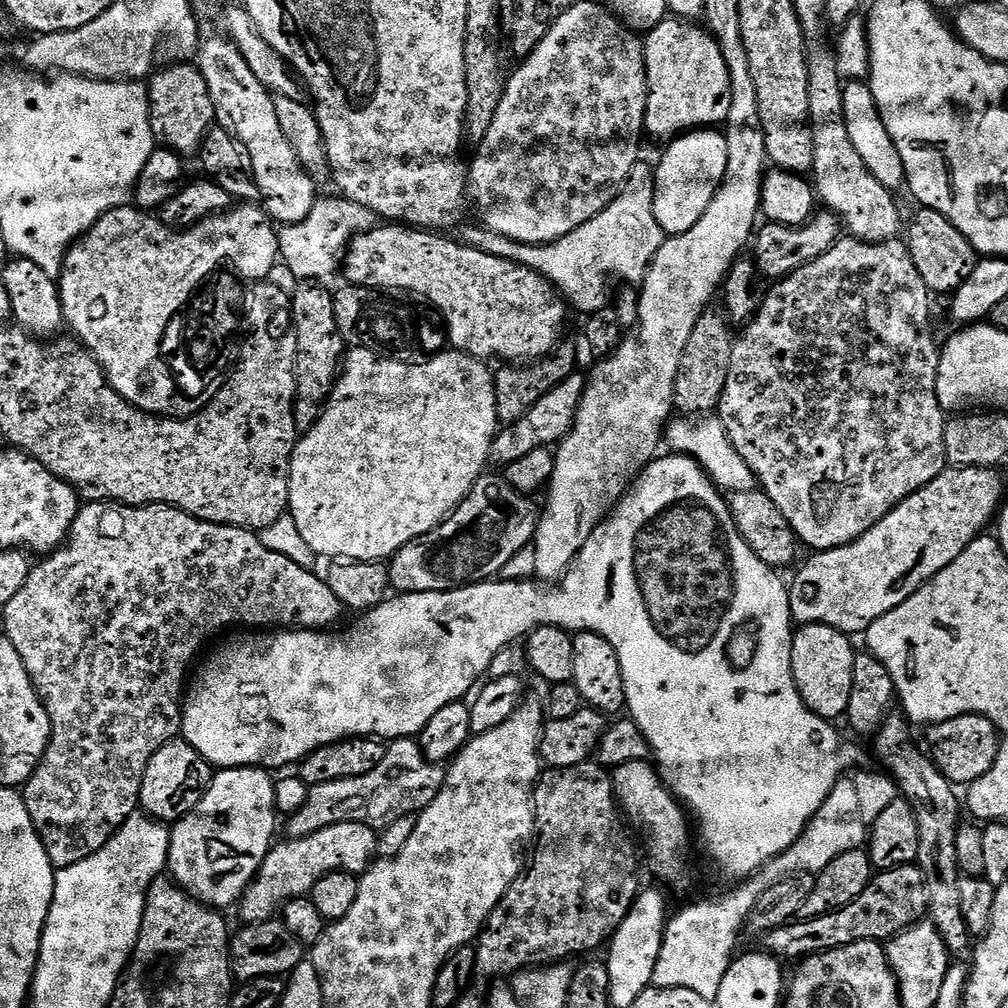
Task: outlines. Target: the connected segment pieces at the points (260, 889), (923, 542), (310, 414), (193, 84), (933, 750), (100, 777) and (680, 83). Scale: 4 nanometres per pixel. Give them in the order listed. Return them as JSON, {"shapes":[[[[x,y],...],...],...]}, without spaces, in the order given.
{"shapes":[[[[342,822],[334,826],[326,826],[326,830],[318,830],[318,834],[310,834],[306,838],[284,838],[284,841],[273,843],[268,849],[262,866],[256,877],[250,881],[244,895],[238,901],[240,916],[245,925],[263,924],[271,920],[283,908],[285,901],[307,897],[313,886],[331,872],[355,872],[363,874],[372,867],[377,859],[376,851],[380,848],[377,829],[371,824],[358,822]]],[[[945,467],[934,482],[910,494],[897,508],[890,510],[882,522],[870,526],[862,538],[846,546],[809,555],[812,557],[795,569],[796,577],[788,584],[793,621],[800,626],[825,624],[845,634],[867,633],[873,622],[882,618],[882,614],[902,606],[902,602],[913,596],[927,580],[946,570],[946,566],[950,566],[950,562],[954,562],[954,558],[958,558],[958,554],[962,554],[962,550],[966,550],[966,546],[970,546],[970,542],[977,540],[987,529],[984,527],[997,519],[998,509],[1006,500],[1004,480],[1000,474],[995,468]]],[[[304,282],[292,296],[292,325],[296,328],[298,352],[296,353],[296,431],[303,434],[310,431],[318,422],[332,394],[332,387],[340,374],[342,361],[346,355],[346,340],[340,335],[338,322],[334,316],[333,293],[327,292],[320,282]]],[[[172,62],[169,68],[161,67],[147,81],[148,109],[152,115],[152,135],[165,148],[179,152],[181,157],[199,153],[204,139],[216,124],[214,102],[208,93],[206,78],[192,62]]],[[[977,712],[935,721],[927,725],[926,732],[926,748],[936,763],[936,769],[954,786],[967,786],[978,782],[982,774],[990,774],[990,766],[994,766],[1000,753],[1000,732],[990,718]]],[[[88,502],[81,507],[66,543],[51,553],[41,564],[33,567],[26,578],[26,586],[2,606],[4,612],[3,635],[14,642],[14,650],[22,658],[30,674],[32,684],[40,695],[46,714],[50,718],[52,737],[46,754],[38,770],[22,785],[22,795],[26,810],[40,835],[42,846],[50,858],[52,867],[59,870],[74,866],[85,860],[90,854],[102,850],[106,842],[122,827],[131,816],[137,815],[140,808],[140,787],[146,774],[150,758],[169,740],[175,740],[182,732],[182,701],[186,695],[186,681],[193,667],[192,659],[196,651],[211,638],[215,632],[228,628],[231,624],[245,624],[248,630],[328,630],[342,613],[338,594],[330,590],[327,579],[311,568],[298,566],[290,562],[286,554],[274,554],[262,543],[255,531],[235,528],[229,524],[212,524],[209,520],[199,520],[181,508],[166,504],[145,504],[133,506],[115,502]]],[[[666,18],[647,32],[643,41],[648,83],[645,133],[656,140],[671,142],[685,132],[723,125],[732,101],[730,78],[726,58],[722,58],[716,37],[707,27],[679,18]]]]}

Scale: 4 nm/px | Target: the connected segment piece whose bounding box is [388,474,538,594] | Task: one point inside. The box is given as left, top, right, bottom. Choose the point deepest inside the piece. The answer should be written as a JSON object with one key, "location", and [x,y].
{"location":[470,546]}

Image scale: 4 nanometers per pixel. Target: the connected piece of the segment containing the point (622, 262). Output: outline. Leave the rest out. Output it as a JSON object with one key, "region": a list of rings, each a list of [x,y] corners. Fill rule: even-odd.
{"region":[[[639,160],[631,168],[630,178],[620,188],[620,193],[612,200],[606,210],[601,214],[590,219],[589,222],[583,223],[577,230],[571,231],[570,234],[555,240],[550,244],[526,244],[514,242],[513,239],[506,238],[505,235],[494,234],[488,228],[480,224],[470,223],[470,220],[460,221],[449,229],[449,239],[458,242],[459,245],[470,246],[478,249],[482,253],[494,255],[494,257],[506,258],[515,264],[524,265],[528,269],[534,270],[542,277],[546,277],[555,285],[557,291],[565,299],[568,306],[573,311],[580,311],[584,316],[596,313],[598,310],[607,307],[606,286],[608,276],[618,278],[620,281],[632,286],[639,285],[645,274],[652,265],[652,260],[658,250],[664,244],[666,233],[658,225],[657,216],[654,214],[653,198],[656,196],[656,179],[655,169],[646,160]]]}

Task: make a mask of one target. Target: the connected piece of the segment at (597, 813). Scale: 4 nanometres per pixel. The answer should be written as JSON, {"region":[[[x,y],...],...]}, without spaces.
{"region":[[[589,762],[578,766],[570,766],[569,768],[553,768],[545,771],[540,779],[536,781],[534,803],[536,805],[536,830],[534,843],[530,848],[530,855],[527,857],[520,877],[508,887],[502,902],[498,902],[495,910],[488,915],[488,922],[484,925],[478,937],[478,943],[475,945],[476,970],[481,977],[484,975],[496,976],[492,978],[508,978],[529,968],[571,961],[571,956],[576,956],[579,952],[586,951],[587,948],[596,948],[600,943],[603,945],[605,941],[615,934],[617,926],[624,921],[626,914],[642,891],[642,885],[640,885],[640,860],[636,857],[637,841],[635,839],[632,841],[628,837],[629,829],[626,827],[625,821],[622,819],[621,809],[618,807],[616,789],[612,786],[612,777],[599,764]]]}

